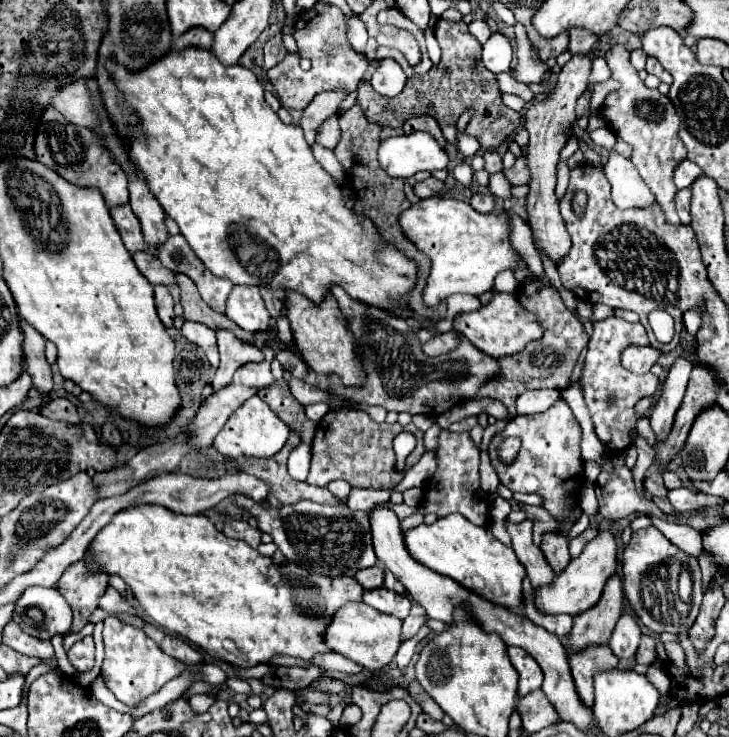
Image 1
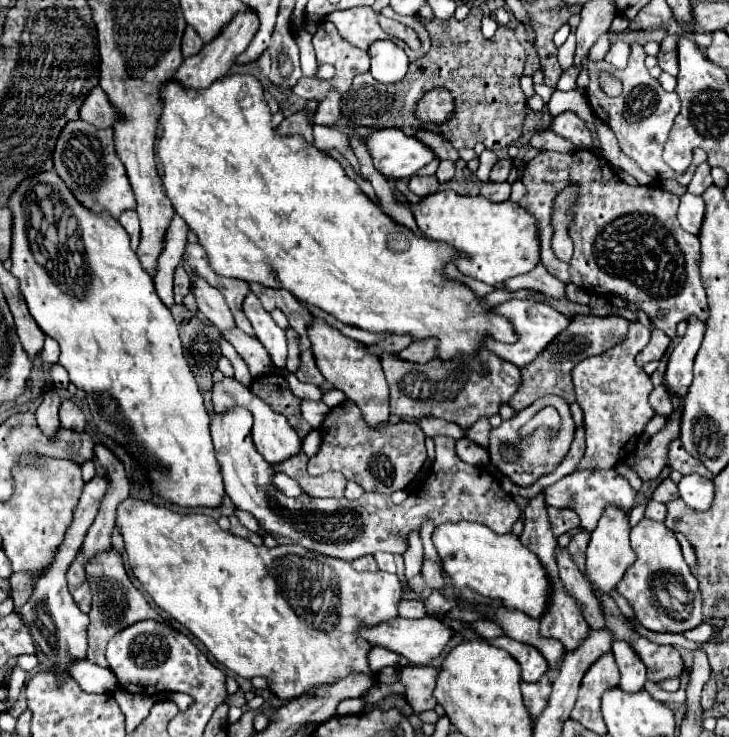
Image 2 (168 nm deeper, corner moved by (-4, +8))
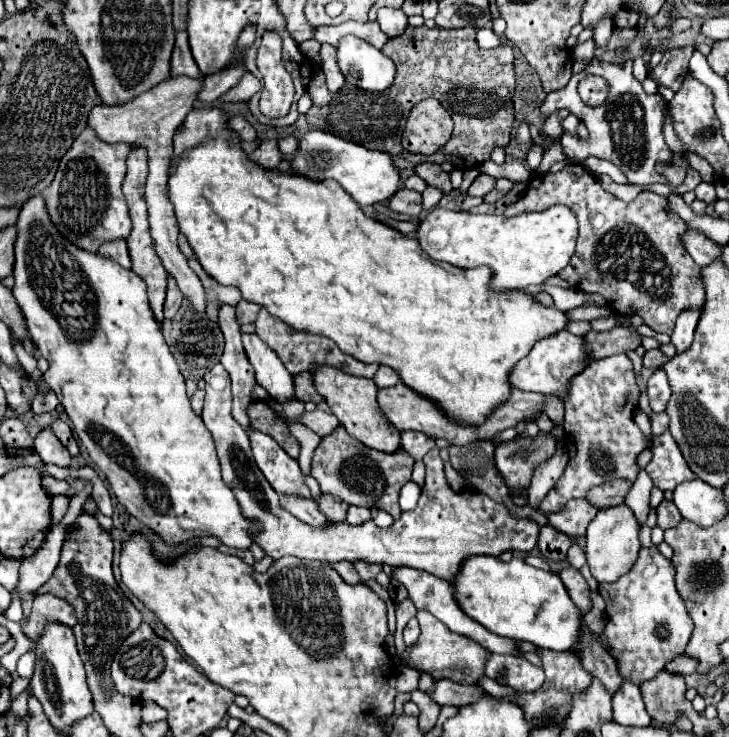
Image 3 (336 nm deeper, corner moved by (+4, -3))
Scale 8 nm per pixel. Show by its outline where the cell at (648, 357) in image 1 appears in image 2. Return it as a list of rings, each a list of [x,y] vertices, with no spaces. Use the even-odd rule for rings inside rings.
[[[653,329],[653,333],[651,333],[651,341],[649,341],[647,347],[635,357],[635,363],[637,363],[639,367],[643,367],[643,365],[649,363],[649,361],[659,361],[659,359],[663,357],[665,349],[669,347],[669,343],[671,343],[671,339],[669,339],[663,331]]]

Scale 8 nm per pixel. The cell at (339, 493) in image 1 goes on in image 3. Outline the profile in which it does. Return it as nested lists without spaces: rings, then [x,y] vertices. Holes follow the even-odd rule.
[[[351,506],[349,508],[349,516],[347,516],[347,522],[349,524],[365,524],[365,522],[369,522],[373,516],[371,516],[371,510],[367,510],[367,508],[357,508],[357,506]]]

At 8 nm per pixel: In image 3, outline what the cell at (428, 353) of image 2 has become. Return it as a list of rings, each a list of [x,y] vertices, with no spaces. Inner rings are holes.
[[[379,366],[377,374],[373,376],[373,382],[377,384],[377,388],[389,388],[389,386],[399,384],[399,376],[397,376],[397,372],[393,372],[393,368]]]

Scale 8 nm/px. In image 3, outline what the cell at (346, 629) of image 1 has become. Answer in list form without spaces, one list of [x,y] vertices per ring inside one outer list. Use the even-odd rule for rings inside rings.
[[[421,610],[421,636],[409,652],[409,666],[427,670],[435,680],[453,680],[459,684],[477,684],[485,672],[485,664],[489,658],[489,650],[477,644],[475,640],[451,632],[443,622],[439,622],[431,612]]]

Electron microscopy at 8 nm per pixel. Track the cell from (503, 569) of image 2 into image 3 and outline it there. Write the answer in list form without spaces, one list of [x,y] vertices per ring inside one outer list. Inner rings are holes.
[[[475,556],[465,562],[453,588],[461,610],[497,636],[531,642],[555,652],[565,652],[579,644],[583,612],[573,604],[561,578],[553,572],[537,570],[521,558],[501,562],[491,556]]]

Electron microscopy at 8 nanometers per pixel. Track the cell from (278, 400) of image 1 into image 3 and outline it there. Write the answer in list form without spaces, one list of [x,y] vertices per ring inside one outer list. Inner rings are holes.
[[[261,400],[251,402],[249,418],[251,418],[255,430],[259,430],[263,434],[269,434],[289,456],[293,456],[297,460],[297,456],[299,456],[297,440],[291,436],[287,426],[281,420],[275,418],[275,414],[269,410],[267,402],[261,402]]]

